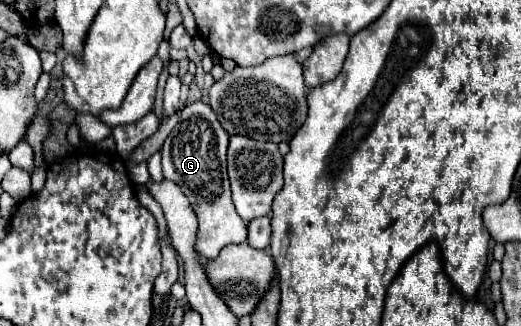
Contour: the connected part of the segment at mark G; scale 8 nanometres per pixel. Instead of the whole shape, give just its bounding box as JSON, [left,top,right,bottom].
[161,102,247,260]

